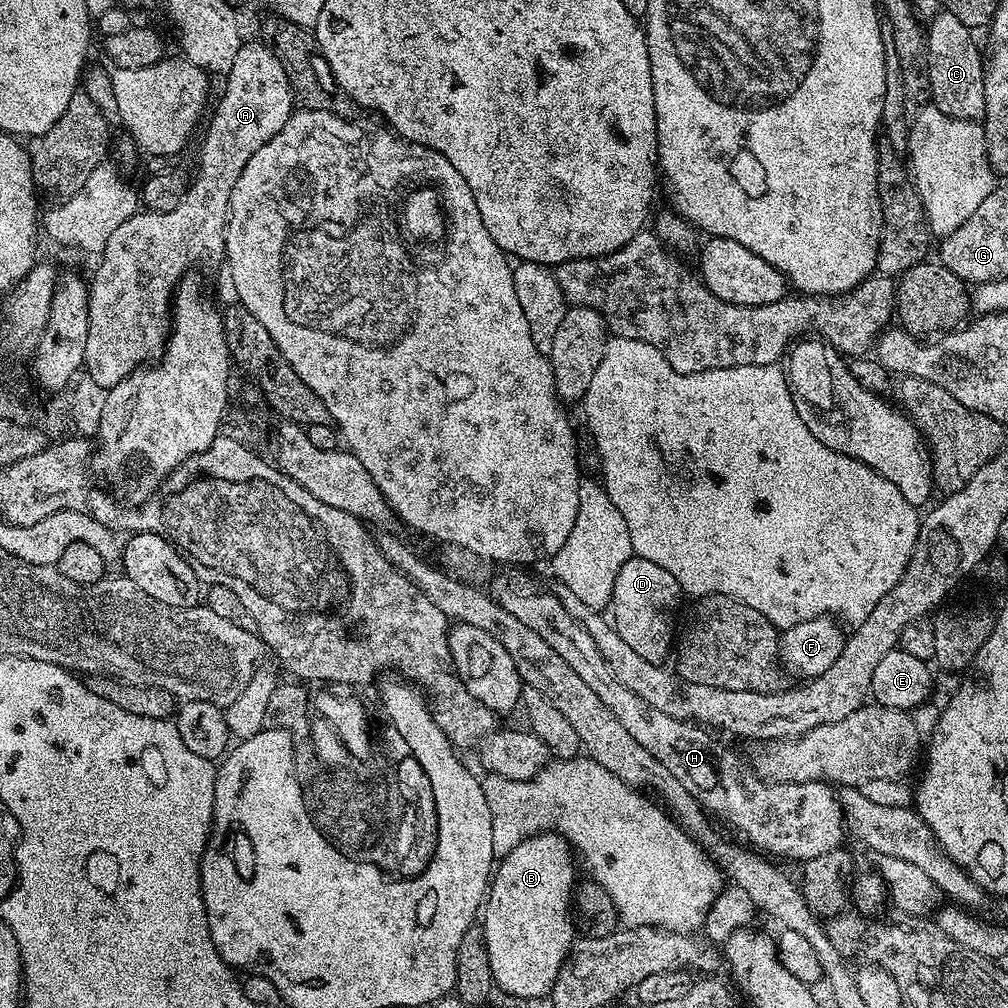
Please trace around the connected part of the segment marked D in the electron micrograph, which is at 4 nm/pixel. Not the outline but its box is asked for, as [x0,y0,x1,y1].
[610,554,682,665]

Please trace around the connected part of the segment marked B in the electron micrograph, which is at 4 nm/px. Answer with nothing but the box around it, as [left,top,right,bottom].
[482,832,578,1000]

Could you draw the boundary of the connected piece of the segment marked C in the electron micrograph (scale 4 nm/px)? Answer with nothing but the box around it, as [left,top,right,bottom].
[926,10,986,121]

